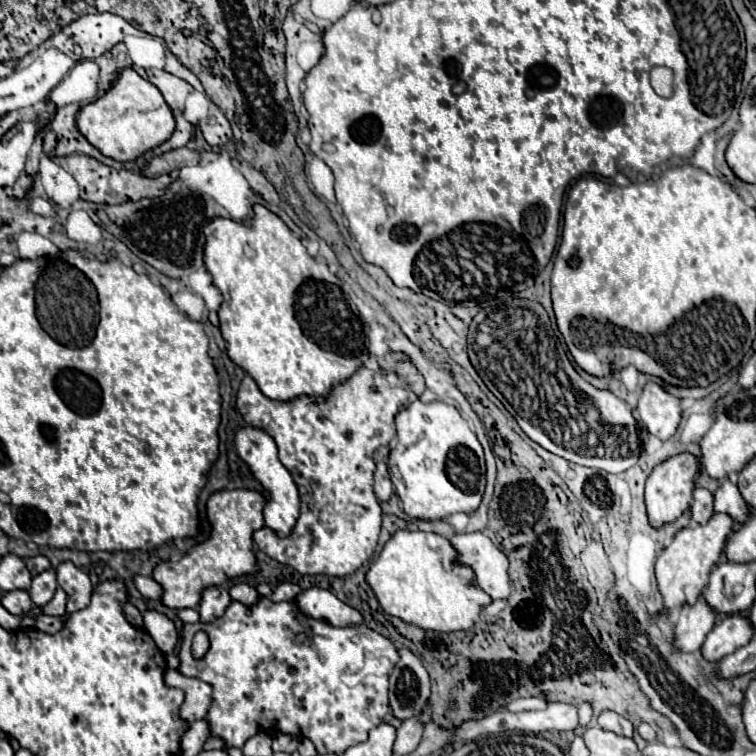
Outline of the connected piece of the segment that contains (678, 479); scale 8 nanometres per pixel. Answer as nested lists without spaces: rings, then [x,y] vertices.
[[[677,453],[653,467],[645,483],[645,507],[647,507],[647,517],[651,527],[659,529],[661,525],[679,519],[685,513],[685,509],[689,509],[693,501],[691,491],[695,487],[693,485],[695,473],[697,473],[697,461],[691,453]]]

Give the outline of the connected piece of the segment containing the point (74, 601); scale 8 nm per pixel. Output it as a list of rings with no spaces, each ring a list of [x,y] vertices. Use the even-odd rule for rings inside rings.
[[[65,561],[57,567],[56,577],[58,586],[68,596],[66,609],[69,614],[89,605],[93,585],[91,585],[89,575],[85,573],[85,570],[75,566],[71,561]]]

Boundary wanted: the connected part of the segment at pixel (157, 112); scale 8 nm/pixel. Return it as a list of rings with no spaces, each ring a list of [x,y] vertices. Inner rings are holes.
[[[123,69],[107,95],[79,111],[77,125],[87,141],[91,141],[105,157],[127,163],[165,143],[175,131],[175,117],[155,85],[139,77],[133,69]]]

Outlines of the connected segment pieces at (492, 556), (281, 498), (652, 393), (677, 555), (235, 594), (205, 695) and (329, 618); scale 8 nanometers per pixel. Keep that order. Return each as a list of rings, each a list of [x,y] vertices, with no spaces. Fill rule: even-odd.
[[[485,533],[453,535],[451,545],[459,553],[459,563],[473,567],[475,583],[491,595],[491,599],[507,599],[511,595],[507,555],[497,549]]]
[[[239,427],[237,435],[235,435],[235,445],[237,445],[237,453],[239,457],[249,463],[253,477],[265,487],[267,491],[267,505],[265,505],[265,525],[279,537],[287,537],[287,533],[291,533],[291,529],[295,529],[295,521],[299,517],[299,497],[297,497],[297,485],[291,477],[291,473],[283,467],[283,463],[277,459],[277,447],[275,441],[261,429],[255,427]]]
[[[657,383],[643,387],[637,411],[643,427],[661,441],[673,437],[681,421],[681,401],[663,391]]]
[[[717,513],[703,527],[695,525],[695,527],[681,529],[673,537],[671,545],[663,549],[663,553],[657,557],[657,563],[655,563],[657,589],[663,597],[663,613],[673,613],[681,605],[695,605],[695,601],[707,587],[707,577],[719,559],[731,529],[733,529],[733,519],[729,515]]]
[[[245,583],[233,585],[233,587],[229,589],[229,595],[231,595],[233,601],[239,601],[241,605],[253,605],[253,603],[259,601],[259,597],[261,597],[261,595],[257,593],[257,589],[253,589],[253,587],[245,585]]]
[[[165,671],[165,685],[185,691],[185,703],[181,705],[181,717],[189,723],[203,719],[211,707],[211,685],[197,677],[185,677],[179,671]]]
[[[311,587],[301,591],[295,599],[291,599],[295,607],[305,615],[313,619],[327,621],[333,627],[347,627],[347,625],[359,625],[361,613],[353,607],[339,601],[331,591],[321,587]]]

